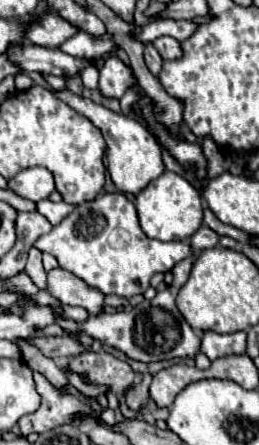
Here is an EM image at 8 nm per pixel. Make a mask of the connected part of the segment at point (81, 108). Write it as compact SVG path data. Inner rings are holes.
M53 90L53 94L59 100L67 102L79 114L87 116L97 128L101 128L103 138L107 142L107 170L109 170L111 180L115 182L115 186L121 192L139 194L151 180L159 178L165 172L165 164L163 164L163 158L161 158L159 144L155 142L155 138L137 120L127 118L125 114L111 112L111 110L95 104L93 100L83 98L83 96L77 96L77 94L69 92L69 90Z

